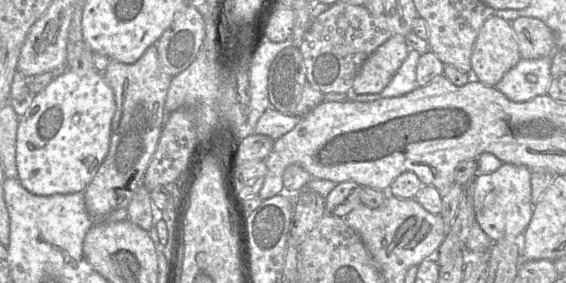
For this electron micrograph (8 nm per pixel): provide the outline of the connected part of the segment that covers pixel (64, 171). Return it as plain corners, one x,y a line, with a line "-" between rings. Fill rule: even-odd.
68,69
52,80
34,96
31,105
18,120
16,164
23,187
39,196
84,192
107,156
115,111
114,92
102,73
78,75

